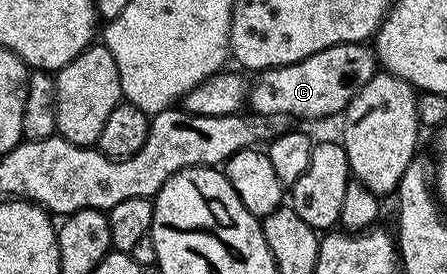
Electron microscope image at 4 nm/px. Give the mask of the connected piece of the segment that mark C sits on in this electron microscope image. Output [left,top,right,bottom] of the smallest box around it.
[247,43,379,121]

